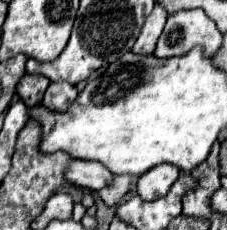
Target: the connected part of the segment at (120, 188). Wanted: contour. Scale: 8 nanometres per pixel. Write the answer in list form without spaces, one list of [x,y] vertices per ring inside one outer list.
[[[117,176],[113,186],[103,188],[103,190],[99,190],[99,192],[91,192],[91,194],[97,194],[107,206],[113,206],[113,204],[119,204],[119,200],[129,192],[129,184],[131,184],[131,182],[133,182],[131,176]]]

